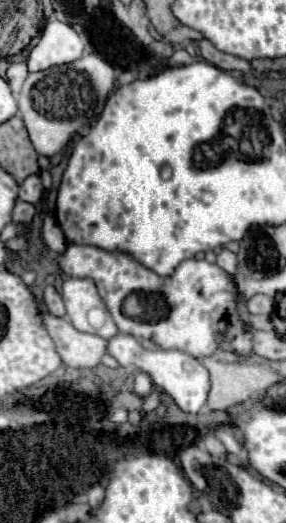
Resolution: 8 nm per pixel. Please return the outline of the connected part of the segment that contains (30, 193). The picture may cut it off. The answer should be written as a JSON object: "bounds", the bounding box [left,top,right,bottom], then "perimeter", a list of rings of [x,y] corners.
{"bounds":[20,175,42,203],"perimeter":[[[30,175],[22,185],[20,185],[20,199],[26,203],[38,203],[42,197],[42,181],[40,175]]]}

